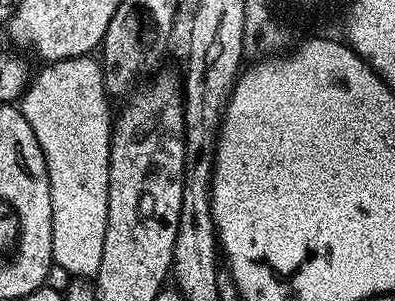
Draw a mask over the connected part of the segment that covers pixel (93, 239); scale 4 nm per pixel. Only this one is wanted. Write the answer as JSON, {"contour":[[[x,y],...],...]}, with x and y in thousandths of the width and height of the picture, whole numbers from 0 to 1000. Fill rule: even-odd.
{"contour":[[[228,183],[182,189],[162,203],[119,209],[104,226],[109,236],[96,252],[84,252],[81,272],[68,286],[53,332],[51,365],[56,382],[81,415],[81,442],[91,442],[91,468],[111,508],[111,535],[122,561],[122,601],[132,641],[132,841],[137,870],[149,874],[182,920],[238,920],[253,894],[253,867],[263,867],[263,787],[273,781],[273,628],[278,625],[278,455],[284,445],[284,382],[278,395],[281,319],[268,296],[263,223],[246,193]]]}

